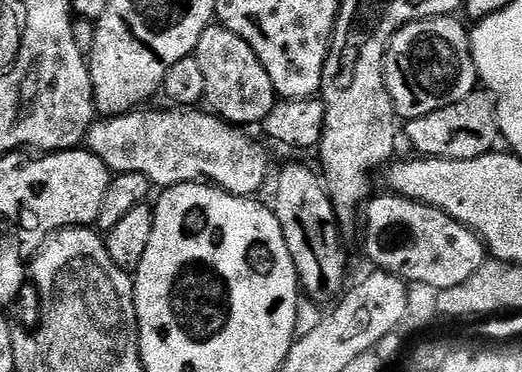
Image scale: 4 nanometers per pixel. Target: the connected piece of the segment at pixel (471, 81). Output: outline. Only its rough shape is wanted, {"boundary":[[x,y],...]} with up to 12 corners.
{"boundary":[[416,19],[388,43],[401,120],[477,90],[470,31]]}

